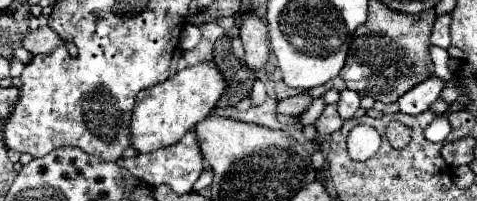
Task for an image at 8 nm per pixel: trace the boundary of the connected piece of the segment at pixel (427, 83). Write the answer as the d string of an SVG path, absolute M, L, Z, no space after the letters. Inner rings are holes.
M430 76L428 80L424 80L422 84L418 84L416 88L408 90L404 96L400 96L400 100L396 100L396 106L400 112L404 114L420 114L424 110L428 110L428 106L440 96L442 92L442 82L436 76Z

